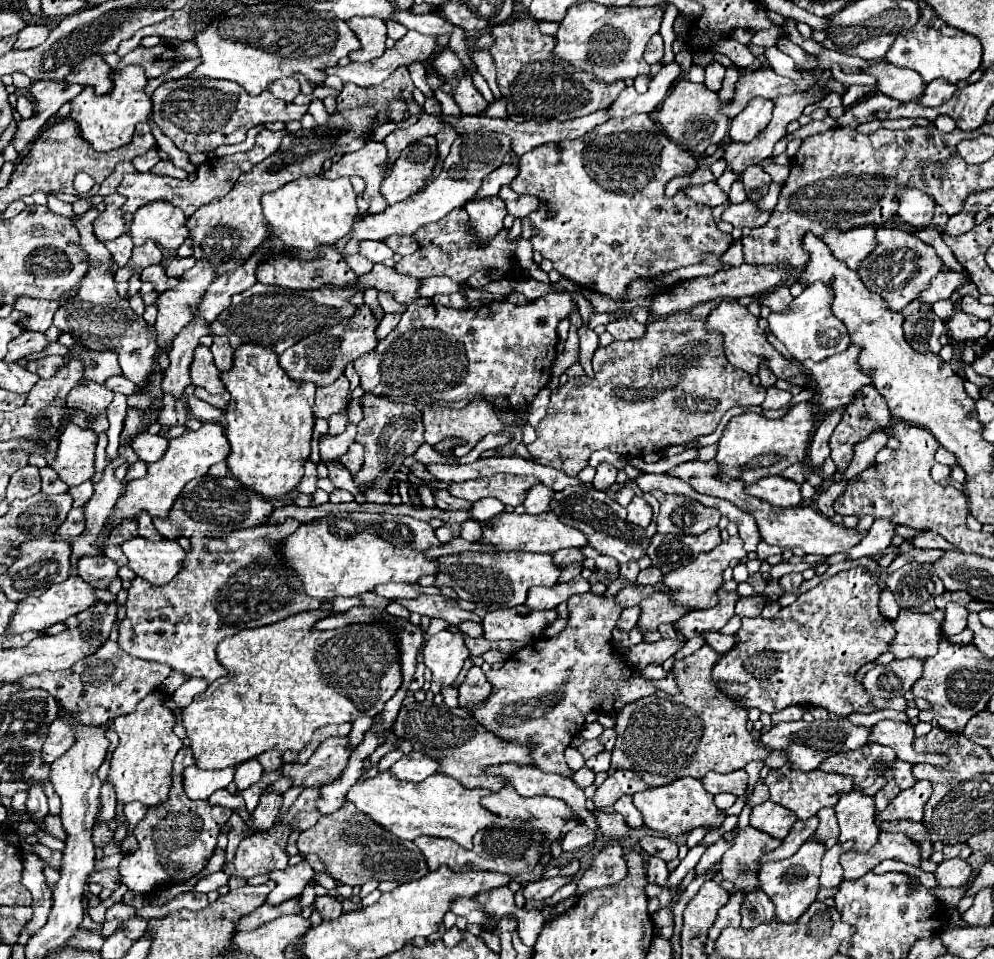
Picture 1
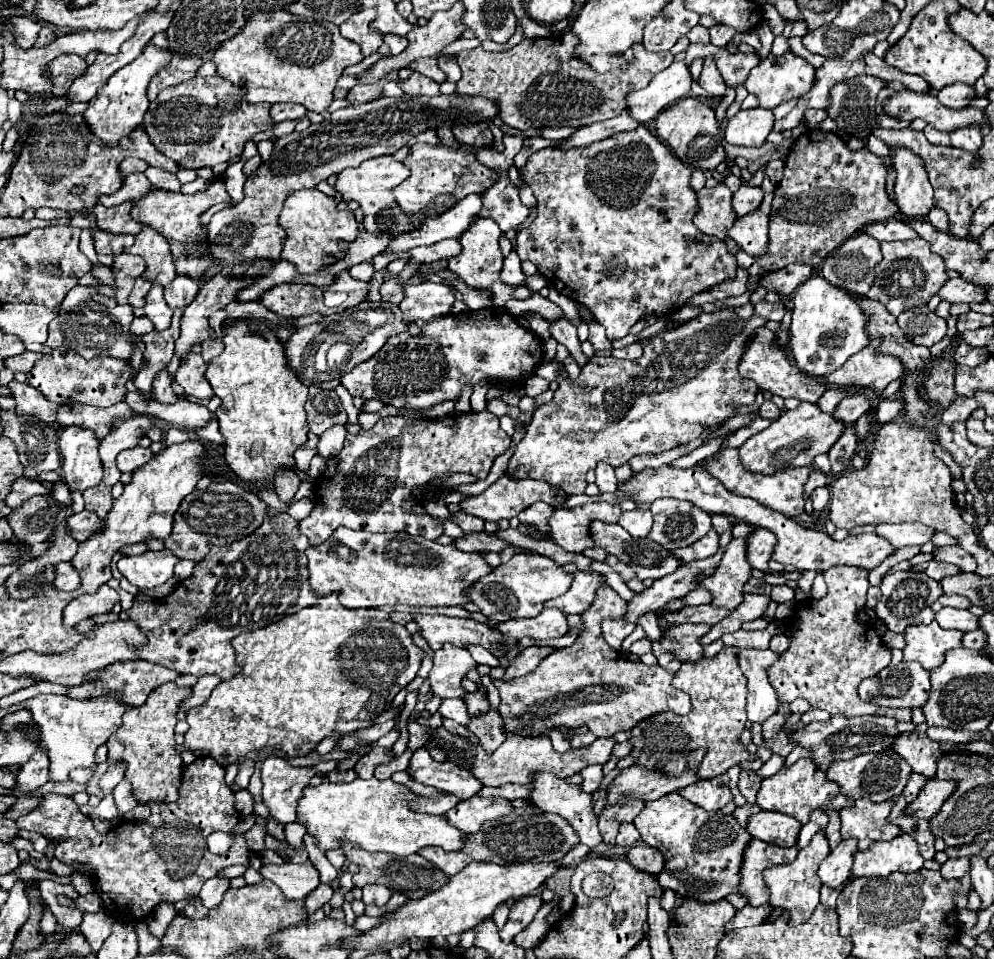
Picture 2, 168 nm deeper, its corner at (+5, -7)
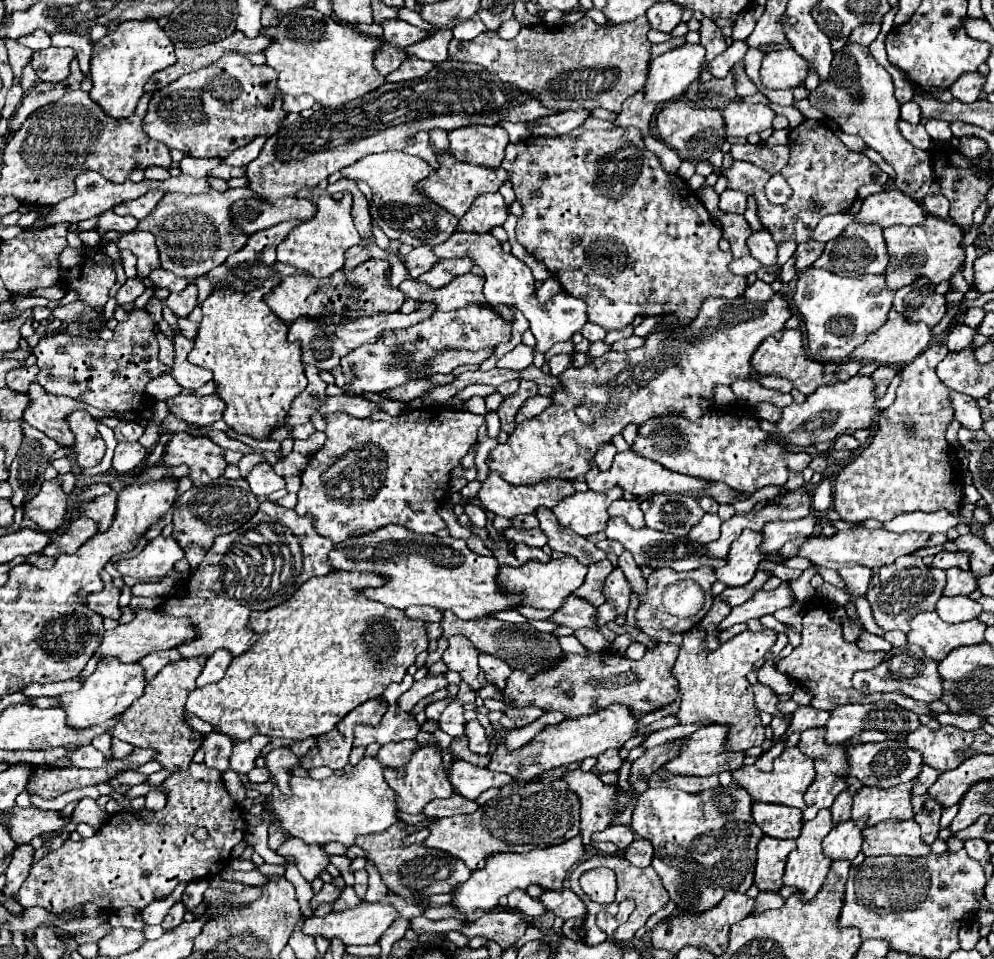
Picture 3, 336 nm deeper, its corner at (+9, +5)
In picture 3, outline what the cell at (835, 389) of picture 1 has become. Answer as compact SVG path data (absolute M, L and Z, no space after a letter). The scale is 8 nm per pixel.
M892 309L886 325L858 345L848 359L874 361L880 365L908 365L928 347L930 339L932 335L928 325L912 325Z

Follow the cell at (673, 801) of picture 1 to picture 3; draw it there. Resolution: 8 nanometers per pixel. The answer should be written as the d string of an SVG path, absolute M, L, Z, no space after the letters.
M736 785L702 793L646 789L638 797L632 829L652 843L652 867L678 909L702 913L712 909L710 903L718 905L728 891L748 891L754 877L756 845L764 835L752 819L750 805L752 797Z

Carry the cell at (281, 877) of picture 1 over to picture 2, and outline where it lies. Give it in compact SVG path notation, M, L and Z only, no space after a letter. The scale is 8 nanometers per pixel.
M310 861L300 865L294 863L262 865L260 873L264 879L274 881L282 889L282 893L290 899L304 899L320 883L320 875Z

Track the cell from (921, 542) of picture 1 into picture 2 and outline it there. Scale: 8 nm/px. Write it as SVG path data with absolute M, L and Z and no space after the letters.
M940 547L938 551L934 551L934 557L938 561L944 561L944 563L954 563L966 573L974 573L976 567L978 567L974 557L962 547Z

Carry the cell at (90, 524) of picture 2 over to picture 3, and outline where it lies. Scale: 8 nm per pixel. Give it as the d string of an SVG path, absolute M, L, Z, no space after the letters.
M110 493L110 495L102 495L96 497L92 501L86 501L80 505L80 513L90 517L92 521L96 521L98 531L106 531L114 519L114 509L116 509L116 497L118 493Z

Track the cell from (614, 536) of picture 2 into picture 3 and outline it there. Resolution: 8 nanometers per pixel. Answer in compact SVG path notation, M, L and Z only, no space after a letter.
M610 519L608 527L606 527L606 537L620 541L624 545L626 551L630 551L634 555L634 561L642 567L642 565L650 565L652 569L660 569L660 567L670 567L674 571L690 571L690 569L698 569L700 561L706 561L704 557L704 545L690 541L690 539L678 539L670 533L664 531L654 531L648 527L642 529L632 529L624 519Z

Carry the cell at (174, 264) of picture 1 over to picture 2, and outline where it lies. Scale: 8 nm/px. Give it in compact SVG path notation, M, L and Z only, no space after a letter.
M176 277L176 281L172 281L170 285L164 287L164 297L170 309L176 307L188 307L194 297L198 295L200 287L196 281L190 281L188 277Z

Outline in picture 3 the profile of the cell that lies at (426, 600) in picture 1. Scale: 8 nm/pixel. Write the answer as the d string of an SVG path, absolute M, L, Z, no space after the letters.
M442 611L442 637L452 637L452 635L464 635L472 641L472 645L478 651L490 653L500 657L502 661L506 661L512 669L524 669L534 673L534 669L544 669L548 665L554 665L560 657L562 657L562 649L556 641L556 637L552 633L540 633L534 627L530 627L528 623L506 623L494 617L480 617L478 621L462 621L460 617L454 617L454 613L446 613Z

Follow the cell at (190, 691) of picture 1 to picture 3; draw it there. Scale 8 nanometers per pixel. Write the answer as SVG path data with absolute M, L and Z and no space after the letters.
M218 649L212 657L208 657L202 673L196 679L196 687L216 683L226 673L226 667L230 665L230 661L232 661L232 655L228 651L224 651L224 649Z

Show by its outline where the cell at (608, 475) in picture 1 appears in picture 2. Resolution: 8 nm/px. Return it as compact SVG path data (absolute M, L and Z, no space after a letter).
M606 463L596 465L596 485L602 493L614 493L616 489L616 477L614 477L614 467Z

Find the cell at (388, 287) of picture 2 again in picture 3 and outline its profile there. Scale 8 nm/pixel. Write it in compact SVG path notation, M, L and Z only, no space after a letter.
M418 247L418 249L412 249L408 255L406 255L406 271L410 273L412 279L418 279L422 273L426 273L432 265L434 265L434 253L430 247Z

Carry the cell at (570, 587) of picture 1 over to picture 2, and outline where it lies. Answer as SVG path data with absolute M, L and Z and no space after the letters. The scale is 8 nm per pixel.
M576 571L570 591L566 591L562 597L558 597L554 601L548 601L546 607L556 607L564 613L582 615L592 605L594 595L596 595L600 585L602 585L602 575L600 573Z

